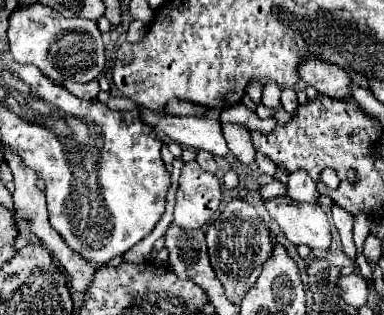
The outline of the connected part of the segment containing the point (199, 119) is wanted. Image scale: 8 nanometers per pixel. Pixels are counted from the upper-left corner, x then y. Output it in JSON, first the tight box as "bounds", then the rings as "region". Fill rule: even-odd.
{"bounds":[141,108,229,156],"region":[[[141,108],[141,120],[173,142],[211,152],[213,156],[227,156],[229,148],[221,132],[219,116],[221,110],[217,108],[207,108],[203,116],[167,116]]]}

